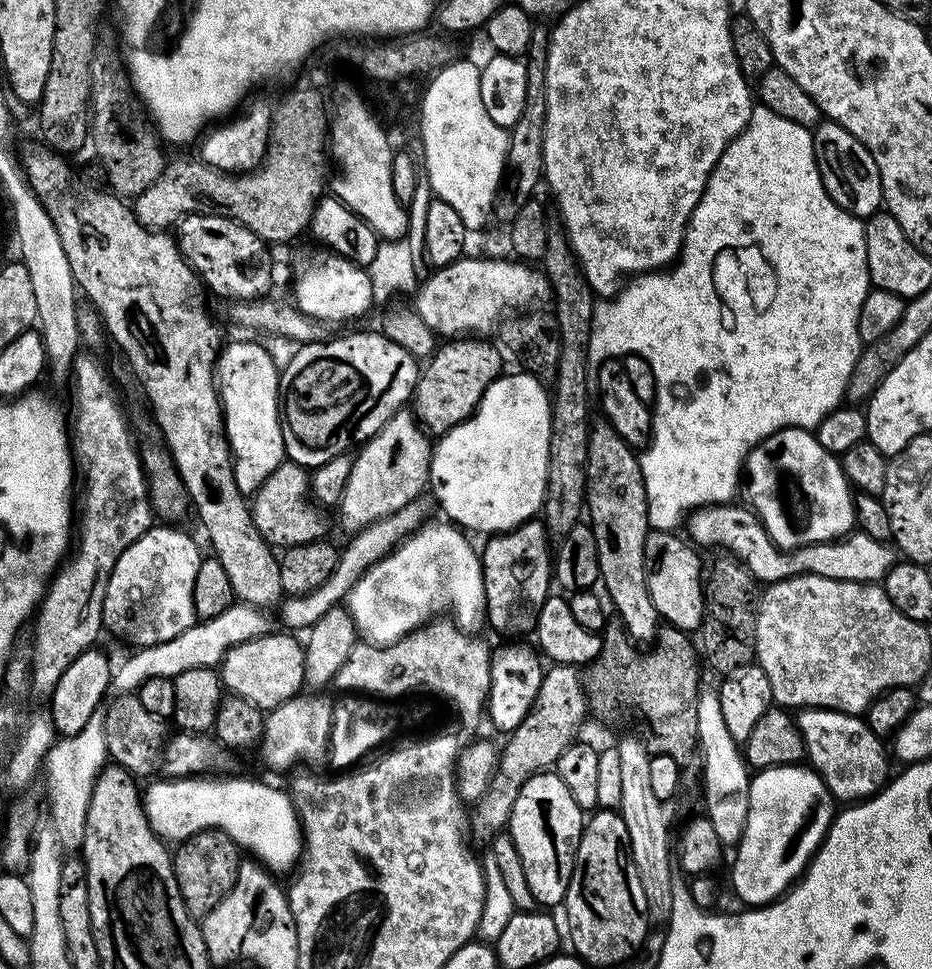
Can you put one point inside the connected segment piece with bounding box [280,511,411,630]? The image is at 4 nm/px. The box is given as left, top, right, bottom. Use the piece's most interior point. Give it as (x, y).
(297, 612)

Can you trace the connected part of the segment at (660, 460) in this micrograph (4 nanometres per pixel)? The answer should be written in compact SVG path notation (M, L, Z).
M753 107L750 122L744 127L742 134L738 134L738 138L730 141L722 158L718 158L714 166L706 182L706 190L698 206L694 206L694 214L684 235L684 246L675 263L663 270L633 275L615 296L597 299L592 306L592 329L588 339L589 361L599 366L606 358L641 356L654 374L656 403L651 409L652 439L639 457L648 499L648 522L653 529L679 529L679 524L681 527L682 521L693 510L729 503L735 497L732 495L738 492L748 451L754 445L762 443L767 436L781 432L784 428L815 430L822 418L826 418L826 414L841 407L848 379L862 351L862 341L858 334L858 314L862 314L862 302L866 302L869 291L864 220L851 216L834 202L834 198L830 198L818 170L812 132L766 107Z

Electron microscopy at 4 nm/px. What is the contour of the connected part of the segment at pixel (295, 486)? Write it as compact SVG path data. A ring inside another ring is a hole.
M285 462L276 467L274 474L270 474L270 478L260 483L259 490L251 497L252 522L260 531L260 536L267 540L273 549L283 550L303 544L313 544L314 541L323 540L329 535L327 532L331 530L332 524L323 516L324 512L310 499L309 481L309 473L303 466Z

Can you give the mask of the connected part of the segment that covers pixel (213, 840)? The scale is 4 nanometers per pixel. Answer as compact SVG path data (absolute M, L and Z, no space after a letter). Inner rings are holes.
M216 830L201 831L177 848L180 849L175 849L172 868L176 871L178 890L188 913L202 918L214 906L218 906L221 898L234 886L242 859L241 849L231 836Z

